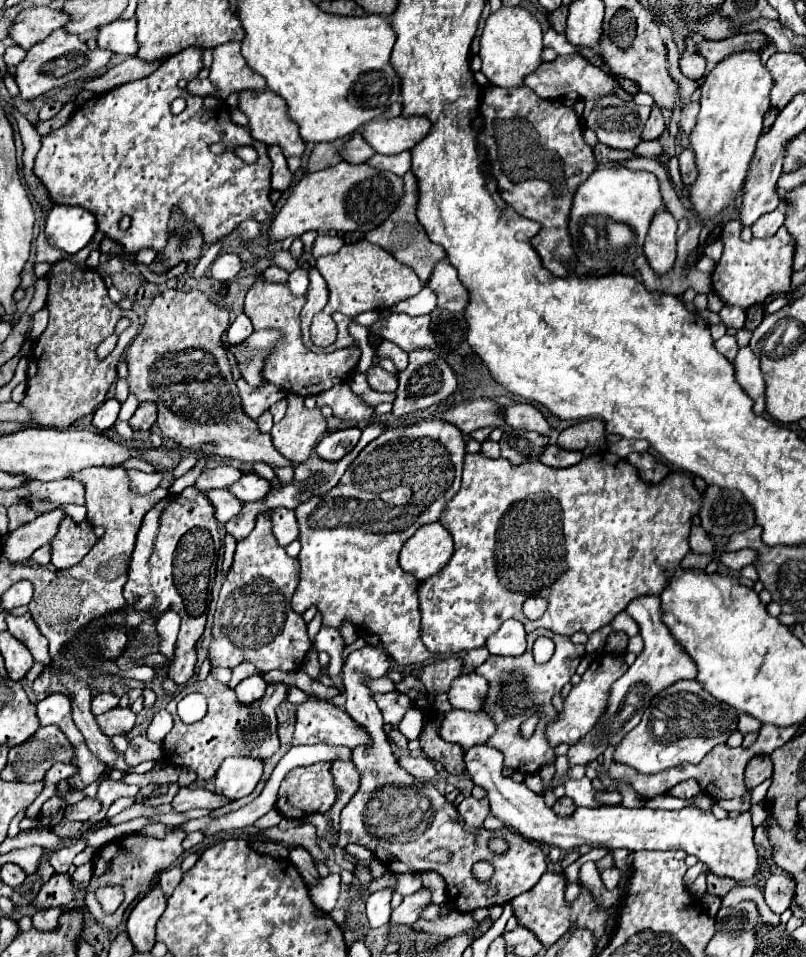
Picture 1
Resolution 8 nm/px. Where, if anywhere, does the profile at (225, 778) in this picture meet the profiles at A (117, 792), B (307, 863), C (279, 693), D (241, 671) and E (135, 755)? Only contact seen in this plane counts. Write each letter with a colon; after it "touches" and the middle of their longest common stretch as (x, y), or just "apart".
A: apart
B: apart
C: touches (237, 756)
D: apart
E: apart

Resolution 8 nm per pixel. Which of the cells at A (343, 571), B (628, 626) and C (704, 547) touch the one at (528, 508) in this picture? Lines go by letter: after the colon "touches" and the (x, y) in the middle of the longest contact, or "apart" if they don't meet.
A: touches (420, 623)
B: touches (616, 615)
C: touches (688, 538)

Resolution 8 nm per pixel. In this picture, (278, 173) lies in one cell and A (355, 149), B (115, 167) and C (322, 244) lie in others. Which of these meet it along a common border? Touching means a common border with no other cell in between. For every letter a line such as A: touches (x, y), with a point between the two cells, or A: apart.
A: apart
B: touches (271, 167)
C: apart

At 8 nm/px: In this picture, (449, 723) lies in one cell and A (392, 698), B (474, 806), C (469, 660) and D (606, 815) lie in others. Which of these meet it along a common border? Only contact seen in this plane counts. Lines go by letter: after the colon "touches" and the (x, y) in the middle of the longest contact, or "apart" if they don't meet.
A: apart
B: apart
C: apart
D: touches (475, 745)

